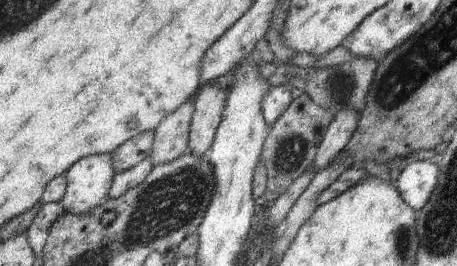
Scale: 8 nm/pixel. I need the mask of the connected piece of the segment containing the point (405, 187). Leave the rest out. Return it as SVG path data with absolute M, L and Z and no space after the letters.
M416 160L399 174L395 187L401 198L414 210L421 210L436 187L440 168L432 160Z

